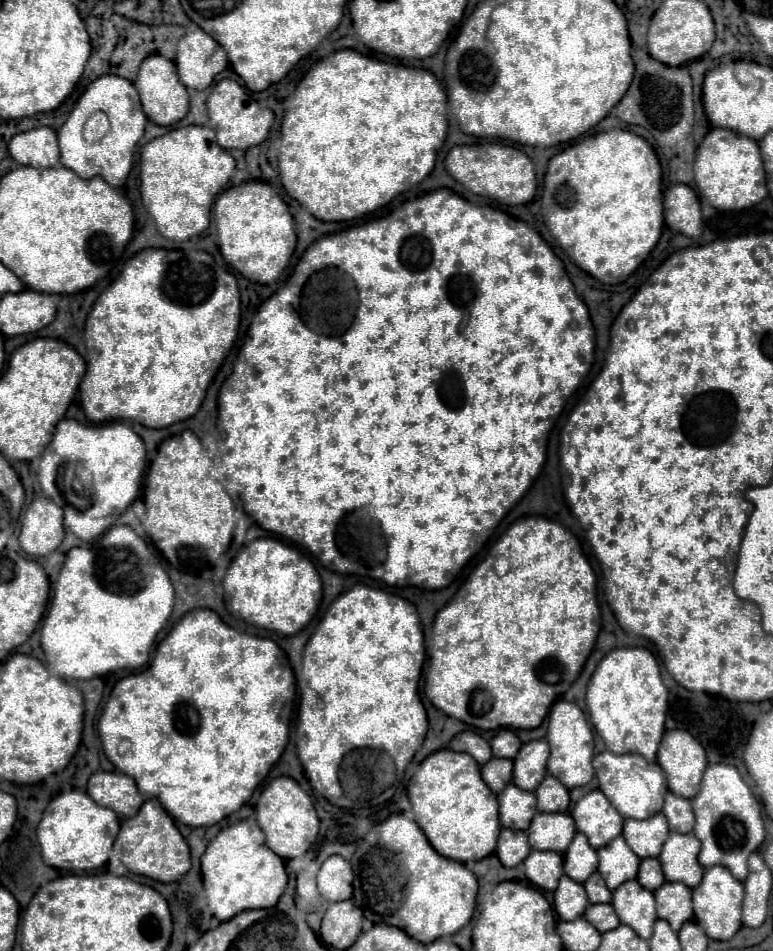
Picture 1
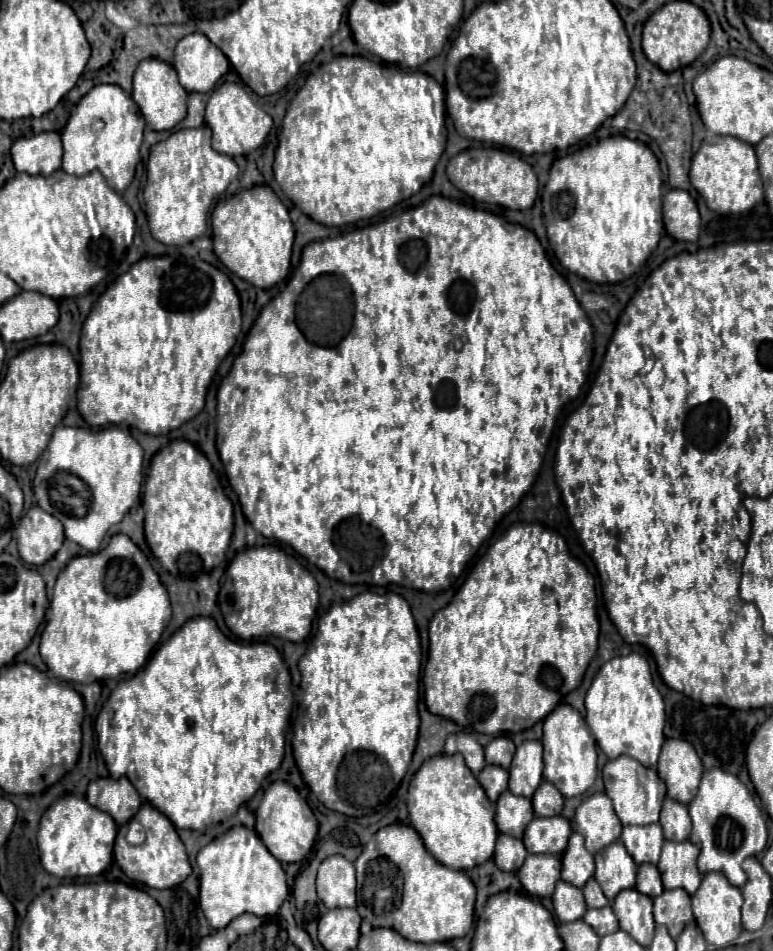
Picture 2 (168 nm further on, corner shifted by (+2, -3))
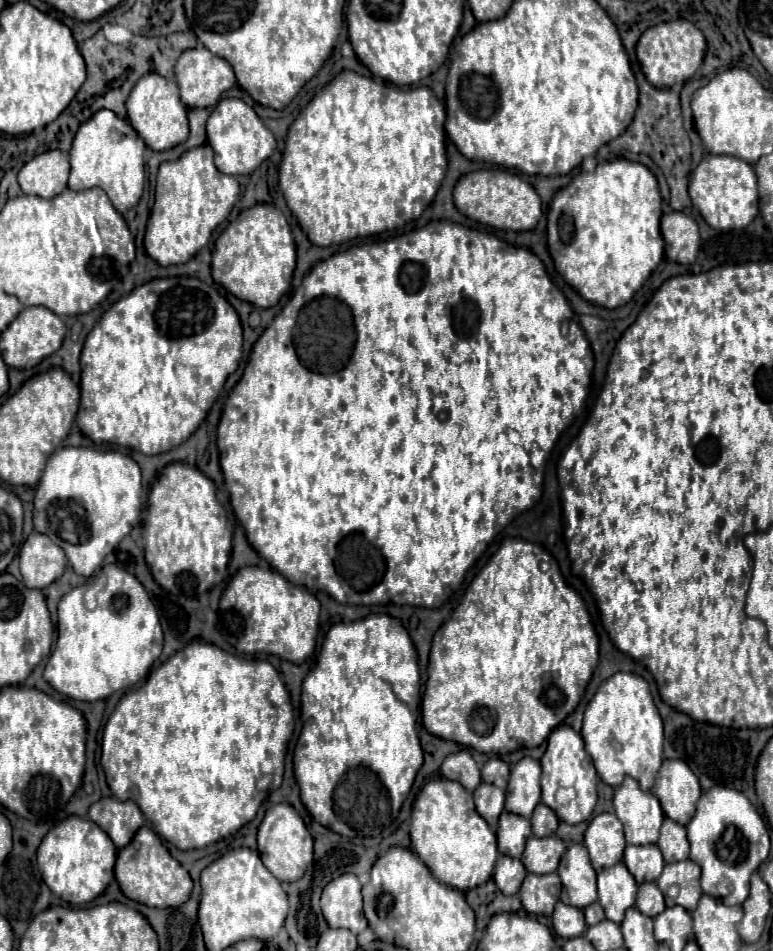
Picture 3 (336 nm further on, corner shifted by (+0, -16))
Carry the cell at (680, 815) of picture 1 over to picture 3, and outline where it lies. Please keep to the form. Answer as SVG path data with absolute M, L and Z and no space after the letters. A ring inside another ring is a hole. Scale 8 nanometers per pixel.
M665 818L661 832L659 832L657 846L667 864L671 864L675 860L687 860L689 858L689 840L687 840L685 826Z

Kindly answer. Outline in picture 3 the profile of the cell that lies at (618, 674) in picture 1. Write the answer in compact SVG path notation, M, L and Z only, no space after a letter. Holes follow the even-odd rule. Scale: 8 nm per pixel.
M617 672L605 680L585 710L581 736L605 784L617 788L625 776L631 776L639 782L639 788L651 790L663 762L663 722L653 704L649 684L641 676Z

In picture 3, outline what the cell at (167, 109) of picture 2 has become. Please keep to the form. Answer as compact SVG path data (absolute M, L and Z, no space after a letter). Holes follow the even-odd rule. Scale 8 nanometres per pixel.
M149 72L147 76L139 78L139 82L135 84L135 88L131 90L125 102L125 108L127 108L127 120L131 122L131 126L139 132L139 136L143 136L143 142L155 152L171 150L183 144L189 136L187 106L179 98L179 88L173 80L167 80L157 72Z

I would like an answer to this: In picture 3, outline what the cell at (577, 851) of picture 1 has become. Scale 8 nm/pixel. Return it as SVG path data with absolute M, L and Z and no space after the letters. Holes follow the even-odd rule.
M571 844L559 862L557 874L561 878L561 902L585 908L597 900L595 870L583 844Z

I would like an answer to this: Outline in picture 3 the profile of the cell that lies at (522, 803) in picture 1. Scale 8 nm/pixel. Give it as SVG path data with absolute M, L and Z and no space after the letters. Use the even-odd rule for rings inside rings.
M511 812L501 814L497 828L497 846L501 854L521 858L529 836L531 836L531 822L527 818L515 816Z

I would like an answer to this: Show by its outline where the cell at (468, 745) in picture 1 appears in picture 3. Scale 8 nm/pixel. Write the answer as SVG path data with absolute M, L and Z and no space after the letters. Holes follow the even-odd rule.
M459 750L447 756L441 764L441 776L445 780L455 780L463 784L463 788L467 788L469 792L473 792L481 784L481 772L469 750Z

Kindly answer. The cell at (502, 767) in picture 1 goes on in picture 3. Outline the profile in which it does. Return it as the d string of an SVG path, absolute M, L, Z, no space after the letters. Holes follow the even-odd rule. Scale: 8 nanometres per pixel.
M479 784L479 788L473 792L475 796L475 806L479 816L483 816L483 820L487 820L489 828L495 830L497 828L497 820L503 812L503 802L505 802L505 792L501 788L495 788L493 784Z

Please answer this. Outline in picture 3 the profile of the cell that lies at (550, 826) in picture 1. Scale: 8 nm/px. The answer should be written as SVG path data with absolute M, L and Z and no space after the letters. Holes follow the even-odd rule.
M531 836L531 840L527 840L527 848L521 860L527 872L547 874L557 870L563 852L565 852L565 842L557 836L547 836L547 838Z

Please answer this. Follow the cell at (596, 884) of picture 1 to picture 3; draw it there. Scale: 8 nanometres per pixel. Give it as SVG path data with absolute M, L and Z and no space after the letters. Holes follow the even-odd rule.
M599 902L589 904L589 906L583 910L583 914L585 914L585 922L587 922L587 926L597 924L599 920L605 920L605 912L603 912L603 908L599 906Z

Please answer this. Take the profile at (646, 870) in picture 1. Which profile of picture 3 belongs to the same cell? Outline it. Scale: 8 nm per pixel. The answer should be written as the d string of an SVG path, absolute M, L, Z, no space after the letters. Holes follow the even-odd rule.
M655 882L639 886L639 896L637 896L635 908L639 908L639 912L643 912L645 916L651 916L651 918L655 918L659 912L665 910L665 898Z

